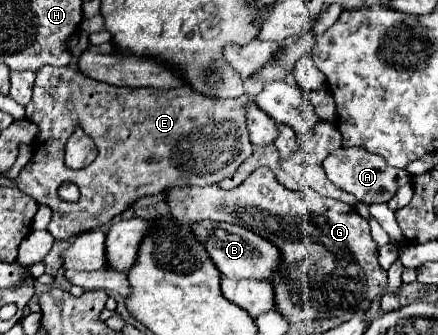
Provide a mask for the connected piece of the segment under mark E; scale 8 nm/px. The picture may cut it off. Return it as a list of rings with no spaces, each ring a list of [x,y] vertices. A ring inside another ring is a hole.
[[[73,63],[61,69],[45,65],[37,71],[33,99],[25,107],[25,117],[39,125],[39,135],[31,145],[33,147],[31,161],[21,169],[17,177],[17,187],[23,193],[31,195],[35,201],[49,205],[53,209],[49,231],[55,239],[67,239],[75,233],[91,231],[95,227],[105,225],[115,215],[123,213],[135,199],[143,195],[153,195],[167,187],[189,187],[189,185],[205,187],[235,173],[235,169],[253,151],[245,125],[247,103],[249,103],[247,95],[217,101],[217,97],[205,97],[203,93],[197,93],[189,85],[177,89],[101,85],[101,81],[93,81],[77,73],[77,69],[73,69]],[[77,125],[83,127],[83,131],[95,141],[99,149],[97,159],[85,169],[69,169],[65,165],[65,143]],[[65,181],[73,181],[79,185],[81,199],[77,203],[67,203],[59,199],[57,189]]]

